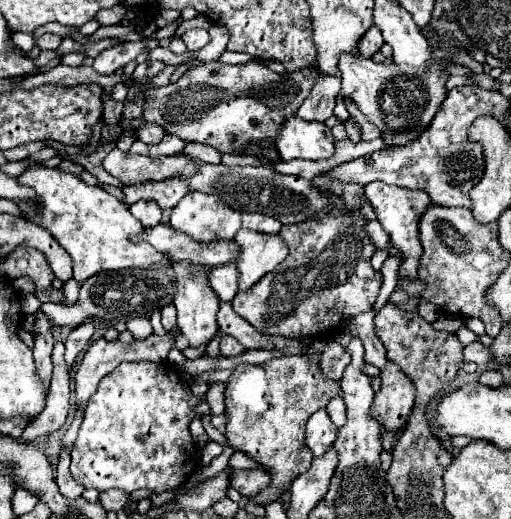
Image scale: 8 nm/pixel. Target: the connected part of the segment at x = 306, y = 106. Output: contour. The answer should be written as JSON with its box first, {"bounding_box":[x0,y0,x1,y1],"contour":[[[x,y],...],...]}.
{"bounding_box":[297,72,341,122],"contour":[[[319,72],[319,78],[317,78],[311,94],[301,104],[297,114],[303,120],[325,122],[329,116],[333,116],[333,108],[335,108],[339,90],[341,90],[341,84],[335,76],[325,76],[323,72]]]}

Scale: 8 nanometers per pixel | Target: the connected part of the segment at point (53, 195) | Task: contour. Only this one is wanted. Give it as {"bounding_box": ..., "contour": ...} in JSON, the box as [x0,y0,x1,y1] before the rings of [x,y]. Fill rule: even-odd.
{"bounding_box":[17,164,171,282],"contour":[[[33,164],[25,174],[19,176],[21,184],[31,186],[43,202],[31,206],[27,202],[17,202],[23,216],[35,220],[35,224],[47,228],[51,236],[69,252],[73,258],[73,278],[83,282],[99,272],[113,272],[123,268],[145,268],[151,264],[171,266],[171,260],[151,248],[151,244],[131,242],[133,234],[145,232],[143,224],[133,218],[129,208],[121,204],[113,194],[105,192],[99,186],[87,186],[75,174],[59,172],[57,168],[45,168]]]}

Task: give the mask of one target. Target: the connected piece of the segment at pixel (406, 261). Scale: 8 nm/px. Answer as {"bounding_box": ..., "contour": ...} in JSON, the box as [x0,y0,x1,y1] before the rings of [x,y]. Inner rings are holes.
{"bounding_box":[364,182,431,278],"contour":[[[371,182],[364,188],[365,196],[369,198],[369,204],[379,216],[379,222],[383,224],[383,228],[389,232],[391,242],[403,252],[403,264],[401,264],[403,276],[417,278],[417,268],[419,268],[419,260],[423,254],[423,246],[419,240],[419,216],[427,210],[431,202],[429,196],[423,190],[407,190],[399,186],[387,186],[383,182]]]}

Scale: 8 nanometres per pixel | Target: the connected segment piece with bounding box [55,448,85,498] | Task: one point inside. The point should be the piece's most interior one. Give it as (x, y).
(68, 486)

